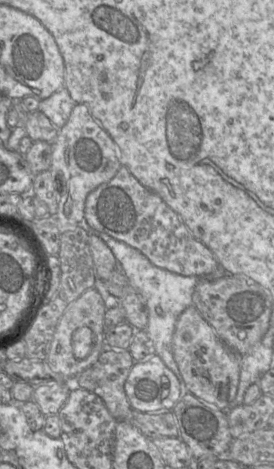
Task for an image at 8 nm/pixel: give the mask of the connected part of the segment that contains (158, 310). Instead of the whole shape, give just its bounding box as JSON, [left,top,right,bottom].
[96,232,226,396]

